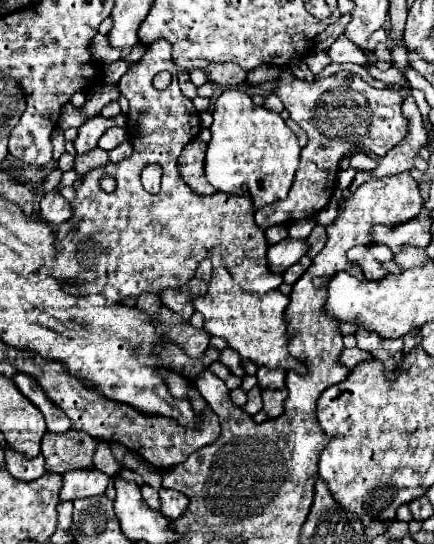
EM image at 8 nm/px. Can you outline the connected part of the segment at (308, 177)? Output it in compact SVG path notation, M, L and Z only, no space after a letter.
M283 68L275 82L277 88L273 94L283 100L285 110L307 132L309 140L301 150L301 162L295 172L289 196L255 212L255 224L261 230L289 224L301 218L313 218L317 212L321 212L331 202L337 184L339 160L353 146L367 142L371 150L391 150L407 134L407 120L401 114L403 98L397 94L397 90L371 88L357 74L337 72L329 78L305 82L295 78L291 70Z

